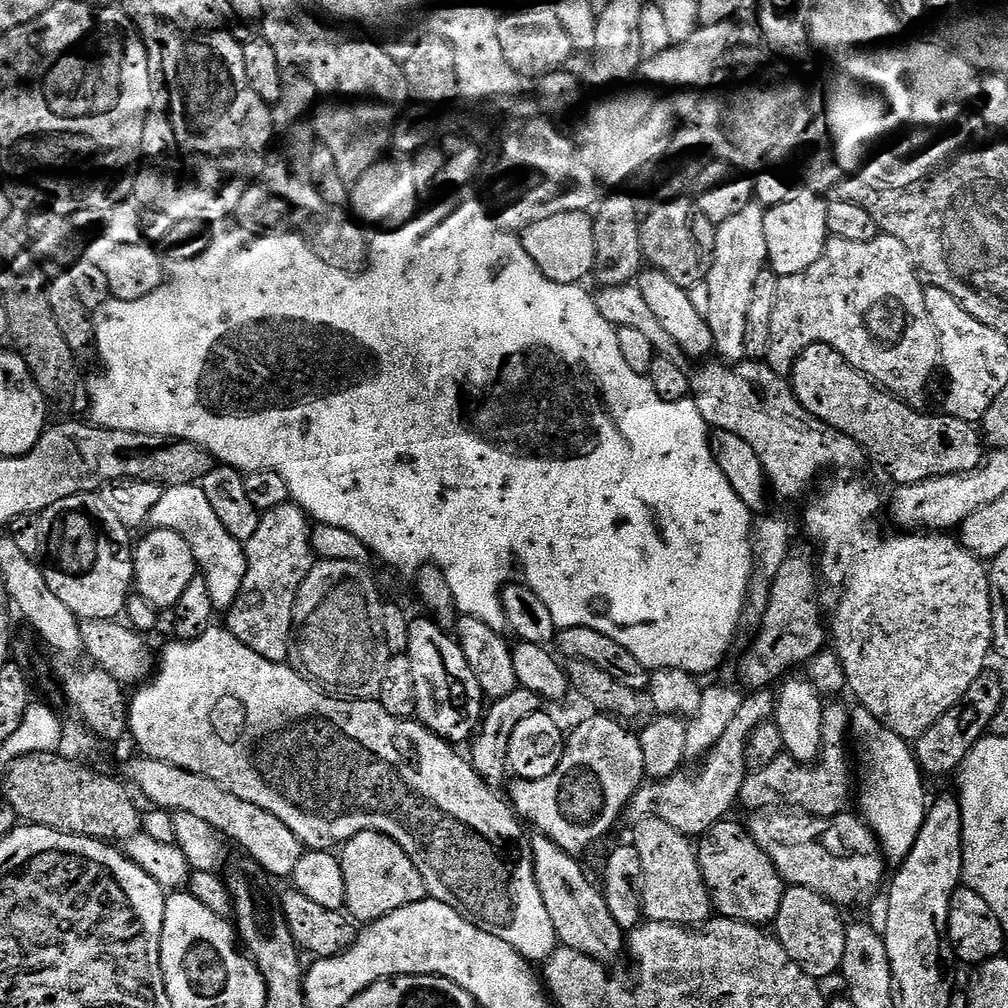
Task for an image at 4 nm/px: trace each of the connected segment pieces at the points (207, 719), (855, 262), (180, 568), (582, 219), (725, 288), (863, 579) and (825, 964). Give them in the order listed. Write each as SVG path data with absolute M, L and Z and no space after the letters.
M209 630L202 633L197 640L189 640L187 642L172 642L172 645L165 650L164 653L159 653L158 667L155 669L154 675L145 683L141 683L135 689L136 693L131 693L130 703L128 706L128 732L130 736L136 739L136 744L141 748L143 755L150 760L161 760L167 764L178 766L187 772L193 772L199 776L210 778L220 788L225 788L230 794L234 794L234 798L242 798L242 802L254 802L254 806L258 806L262 810L266 810L270 814L274 814L274 818L278 818L278 822L286 822L286 826L290 826L290 830L296 835L297 840L301 845L308 850L328 850L335 846L343 845L344 841L354 838L363 832L384 832L390 838L394 838L394 842L398 842L398 846L402 846L402 850L406 850L408 857L414 862L414 866L418 866L418 874L422 874L424 884L428 887L428 896L436 899L438 902L444 902L454 910L458 910L458 914L462 914L462 918L466 918L474 926L478 926L482 930L486 930L486 934L494 934L494 938L502 938L502 942L510 942L510 946L514 946L514 950L518 950L518 954L522 954L525 960L529 962L547 961L548 957L556 951L558 941L554 934L554 922L550 922L550 913L546 911L546 902L542 902L542 890L538 890L538 882L534 878L534 862L532 861L532 845L529 837L524 837L525 825L518 819L515 811L507 803L504 804L496 797L497 793L488 787L488 784L478 773L472 769L471 763L467 759L464 760L455 752L457 750L451 743L445 741L442 737L436 736L423 724L415 719L399 720L390 714L386 714L384 707L379 702L372 700L335 700L332 696L324 695L321 689L311 685L307 680L302 679L287 663L275 664L266 658L262 658L258 654L254 654L254 650L250 650L250 646L246 646L242 642L238 642L238 638L234 638L234 634L227 630Z
M878 234L870 242L846 242L844 238L831 238L828 245L822 250L822 258L810 266L810 270L802 270L802 274L790 274L780 277L778 282L778 299L774 302L774 315L770 318L770 346L766 363L777 376L787 377L796 364L796 359L810 346L815 344L825 344L827 348L832 348L838 354L842 354L844 361L856 371L868 377L873 384L879 386L883 391L890 392L905 404L913 406L919 405L920 399L924 396L924 391L928 388L928 383L932 380L932 375L938 372L940 364L940 347L938 338L934 330L934 322L926 310L926 298L924 297L925 285L916 271L916 264L912 260L912 252L906 250L898 238Z
M152 528L145 531L144 534L145 536L135 545L132 557L132 565L136 575L135 591L156 610L175 609L178 598L182 598L186 586L190 586L190 582L198 575L197 553L185 533L165 528Z
M567 212L543 219L534 226L519 233L526 254L542 270L546 278L555 284L579 285L592 276L592 267L596 261L594 254L594 226L592 216L587 212Z
M747 204L741 212L734 214L734 218L719 224L714 232L716 245L706 281L706 319L715 355L729 365L739 364L745 359L746 310L750 310L750 294L754 291L754 282L758 282L758 274L766 270L768 263L764 213L765 209L759 204Z
M840 480L837 484L832 484L821 496L816 496L808 504L808 509L804 512L804 532L812 540L820 543L820 560L818 559L818 572L832 584L840 584L840 601L836 604L836 609L830 616L830 644L834 649L836 657L840 659L840 664L844 668L844 678L847 691L853 692L857 696L859 707L870 710L874 718L878 718L887 728L894 730L905 740L915 741L946 710L953 708L970 690L970 685L978 674L986 670L984 664L988 660L988 652L993 651L992 642L992 582L989 569L985 561L979 556L975 556L969 548L964 547L959 539L948 534L896 534L900 536L883 536L880 533L880 524L876 521L876 511L882 508L880 496L868 484L863 484L860 480Z
M789 887L774 921L774 935L800 969L818 982L841 971L846 949L847 927L841 909L814 890Z

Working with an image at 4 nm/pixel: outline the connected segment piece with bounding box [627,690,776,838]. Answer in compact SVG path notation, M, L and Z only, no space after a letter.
M749 691L744 696L744 701L738 710L738 714L734 714L734 722L730 722L730 726L726 726L726 734L722 734L722 738L718 738L718 742L709 750L708 755L699 761L700 769L697 772L681 770L665 780L648 780L641 784L632 796L632 801L628 803L627 815L629 817L633 816L633 821L636 822L649 820L653 816L670 826L674 826L674 830L678 830L683 836L689 838L703 836L706 830L710 830L710 826L714 826L719 820L725 819L731 813L728 811L732 807L737 807L742 782L749 773L746 766L746 746L750 742L750 734L760 724L769 723L773 719L775 711L776 701L771 691Z

